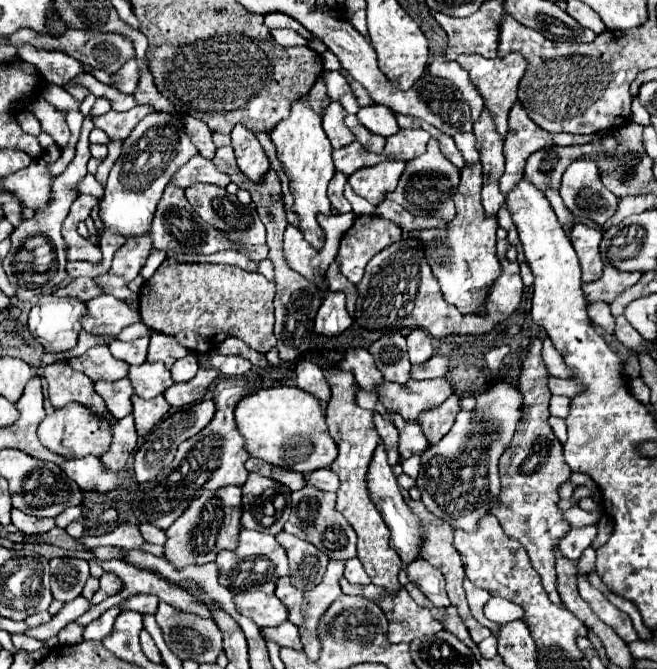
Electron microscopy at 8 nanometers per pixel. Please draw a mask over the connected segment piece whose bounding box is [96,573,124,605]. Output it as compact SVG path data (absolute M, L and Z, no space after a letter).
M104 573L104 575L100 577L100 589L96 591L96 605L102 603L106 597L120 593L122 587L124 587L122 581L120 581L114 573Z

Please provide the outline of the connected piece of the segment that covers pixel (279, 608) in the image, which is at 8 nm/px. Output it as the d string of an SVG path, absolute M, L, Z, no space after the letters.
M260 591L236 593L234 603L236 609L240 609L240 615L248 615L258 627L276 627L288 619L288 609L276 595Z

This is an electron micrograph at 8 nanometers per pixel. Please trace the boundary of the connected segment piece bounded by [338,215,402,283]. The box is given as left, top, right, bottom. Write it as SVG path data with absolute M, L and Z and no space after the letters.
M374 215L356 217L354 225L344 233L340 241L338 259L342 275L346 275L352 283L360 283L366 263L384 247L400 241L400 237L400 227L390 223L388 219Z

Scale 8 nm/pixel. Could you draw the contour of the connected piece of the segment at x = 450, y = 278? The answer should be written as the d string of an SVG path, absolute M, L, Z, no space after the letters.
M472 165L460 171L460 187L454 195L456 203L456 217L448 223L446 229L428 229L428 231L414 231L410 237L420 239L428 265L440 283L440 291L450 305L456 305L460 313L478 313L484 315L488 287L494 283L496 275L500 275L500 263L496 257L496 217L486 217L482 203L482 167Z

